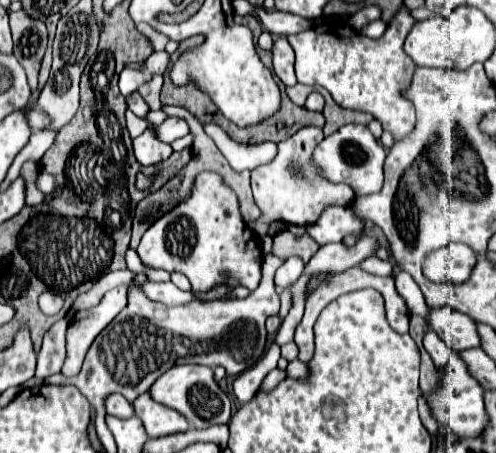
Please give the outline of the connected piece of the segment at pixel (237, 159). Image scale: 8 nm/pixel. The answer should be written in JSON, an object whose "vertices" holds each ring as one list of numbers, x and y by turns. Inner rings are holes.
{"vertices":[[205,124,203,128,215,140,215,144,219,146,219,150,229,160,229,166,235,172,243,172,243,170,249,170,249,168,257,168,261,164,269,164,273,160,273,156,277,154,277,146,271,144,271,142,257,144,257,146,237,144,235,140,227,138,227,134,215,124]]}

